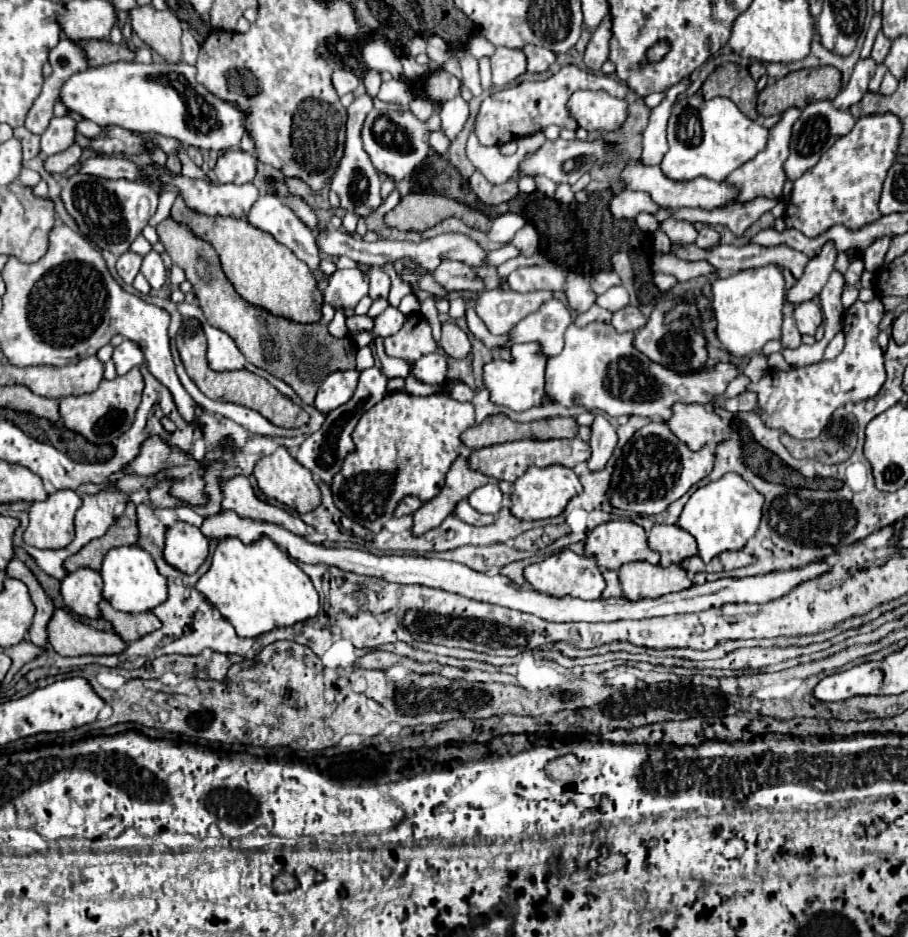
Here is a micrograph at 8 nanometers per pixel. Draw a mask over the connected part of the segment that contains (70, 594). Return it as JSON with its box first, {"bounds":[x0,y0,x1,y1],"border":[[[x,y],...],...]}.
{"bounds":[62,569,104,619],"border":[[[78,569],[62,579],[62,597],[74,613],[96,619],[100,617],[98,605],[102,601],[102,587],[104,581],[98,571]]]}

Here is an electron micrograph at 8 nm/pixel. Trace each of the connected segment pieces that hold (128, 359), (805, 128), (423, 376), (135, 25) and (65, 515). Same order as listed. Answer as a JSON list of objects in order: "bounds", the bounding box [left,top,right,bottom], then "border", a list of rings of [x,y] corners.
[{"bounds":[112,339,146,375],"border":[[[124,339],[124,341],[114,349],[112,359],[114,359],[114,363],[116,363],[118,375],[126,375],[132,367],[140,367],[140,365],[146,361],[140,345],[134,343],[134,341],[130,341],[130,339]]]},{"bounds":[784,101,856,181],"border":[[[816,101],[816,103],[808,103],[802,111],[802,115],[798,117],[798,121],[794,123],[792,129],[792,141],[790,141],[790,157],[784,163],[786,175],[790,181],[796,181],[798,177],[802,177],[806,171],[810,171],[818,159],[834,145],[836,139],[840,139],[842,135],[850,133],[854,127],[856,119],[846,113],[840,111],[832,105],[832,101]]]},{"bounds":[410,353,448,385],"border":[[[442,353],[424,355],[416,365],[412,365],[410,373],[430,385],[444,385],[448,377],[448,361]]]},{"bounds":[128,5,180,63],"border":[[[152,5],[128,11],[132,31],[168,63],[180,61],[180,19],[170,11],[158,11]]]},{"bounds":[24,491,82,549],"border":[[[56,491],[42,503],[32,503],[24,543],[38,549],[64,549],[74,539],[74,515],[82,499],[76,491]]]}]

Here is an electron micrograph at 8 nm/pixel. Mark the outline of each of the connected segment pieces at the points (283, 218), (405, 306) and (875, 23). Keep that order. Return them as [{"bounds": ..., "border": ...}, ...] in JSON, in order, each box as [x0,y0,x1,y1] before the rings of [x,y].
[{"bounds":[246,195,324,279],"border":[[[260,195],[258,203],[254,203],[254,207],[250,209],[246,221],[270,233],[278,243],[292,249],[294,255],[302,259],[318,279],[324,279],[314,233],[276,195]]]},{"bounds":[398,293,420,317],"border":[[[408,293],[408,295],[400,301],[400,307],[398,307],[398,309],[400,309],[406,317],[418,313],[418,311],[420,311],[420,299],[418,299],[418,295],[416,295],[416,293]]]},{"bounds":[860,17,880,59],"border":[[[874,17],[872,23],[870,23],[870,29],[868,29],[868,33],[866,33],[864,47],[862,47],[862,51],[860,51],[860,57],[862,57],[862,59],[870,57],[870,51],[872,51],[872,45],[874,45],[874,39],[876,39],[878,33],[880,33],[880,17]]]}]

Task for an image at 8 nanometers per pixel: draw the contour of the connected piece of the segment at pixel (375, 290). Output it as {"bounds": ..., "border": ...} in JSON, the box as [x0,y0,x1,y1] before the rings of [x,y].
{"bounds":[368,267,390,301],"border":[[[372,267],[368,271],[368,277],[370,277],[370,297],[376,301],[380,297],[388,297],[390,293],[390,277],[380,269],[380,267]]]}

